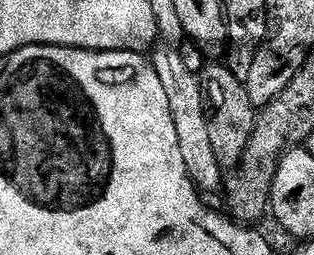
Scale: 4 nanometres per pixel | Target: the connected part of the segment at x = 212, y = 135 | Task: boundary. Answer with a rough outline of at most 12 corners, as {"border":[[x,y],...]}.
{"border":[[225,63],[200,72],[216,162],[235,168],[256,106]]}

